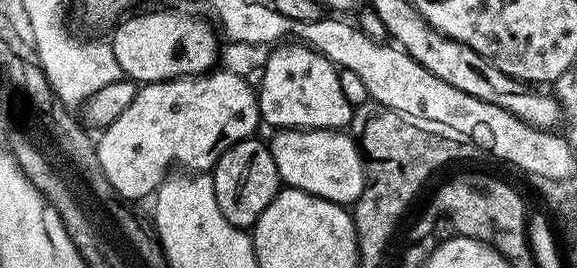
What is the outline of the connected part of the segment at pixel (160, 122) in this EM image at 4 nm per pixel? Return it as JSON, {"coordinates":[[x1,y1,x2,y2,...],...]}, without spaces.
{"coordinates":[[220,71,137,87,134,102,130,102,130,106,126,106,126,110,122,110,122,114,118,114,118,118,99,133,95,141,98,162,121,201,151,197,169,175,171,164,181,164,184,167,181,169,192,174,207,173,216,167,218,158,229,146,257,135,256,127,262,124,257,89,248,85,239,71]]}

